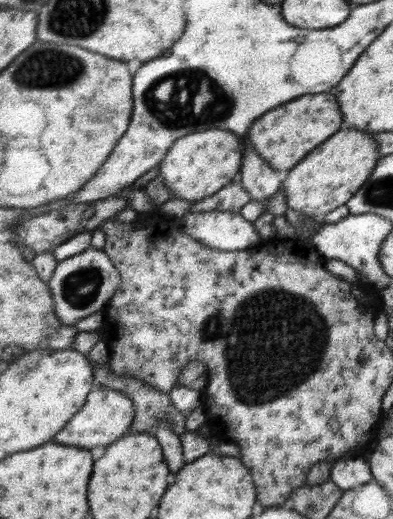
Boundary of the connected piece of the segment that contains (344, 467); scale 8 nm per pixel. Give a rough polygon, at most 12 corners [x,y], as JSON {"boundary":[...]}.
{"boundary":[[362,457],[330,466],[329,480],[343,491],[372,478]]}

